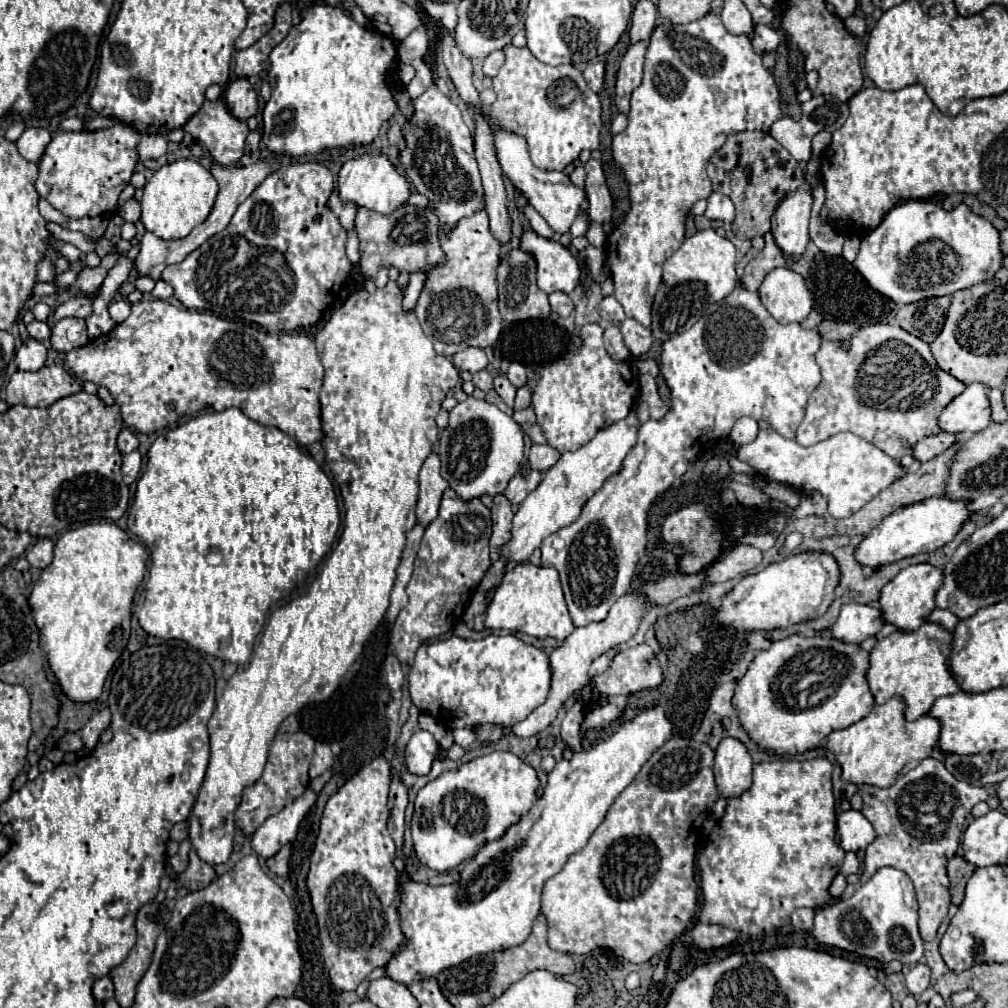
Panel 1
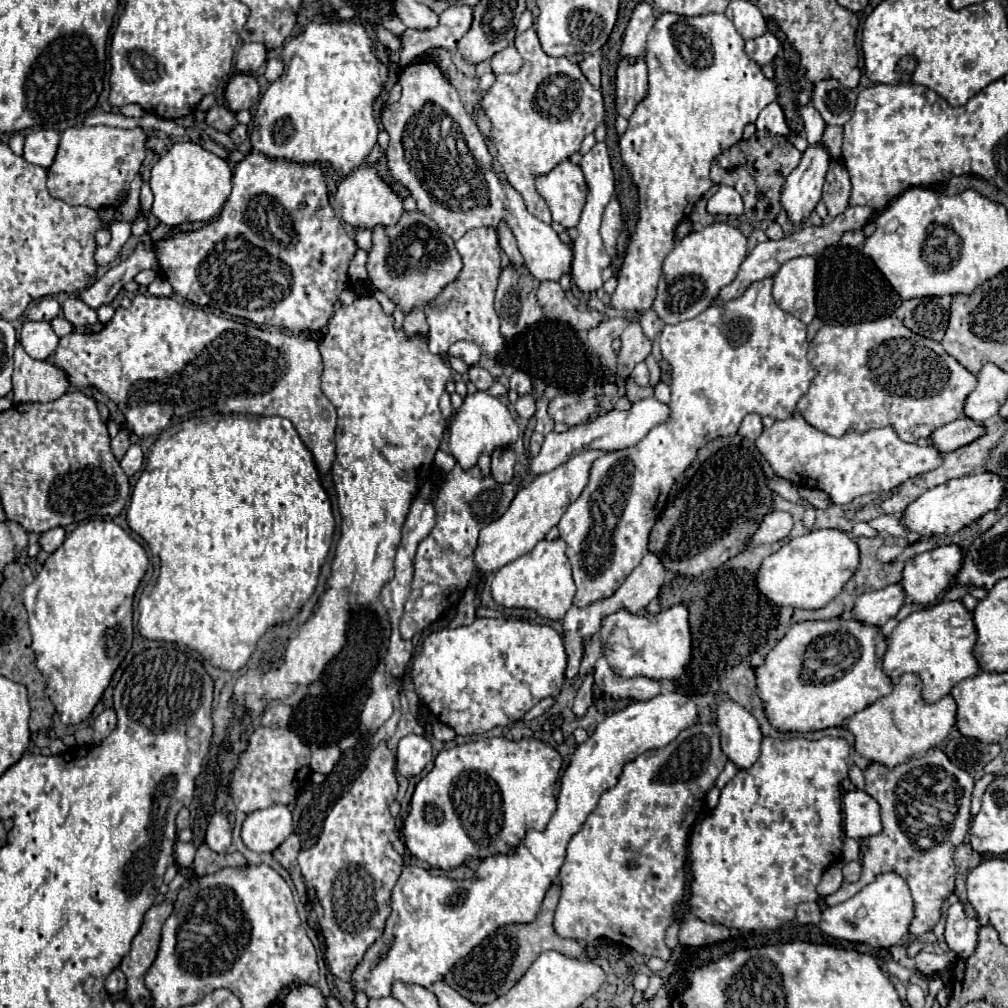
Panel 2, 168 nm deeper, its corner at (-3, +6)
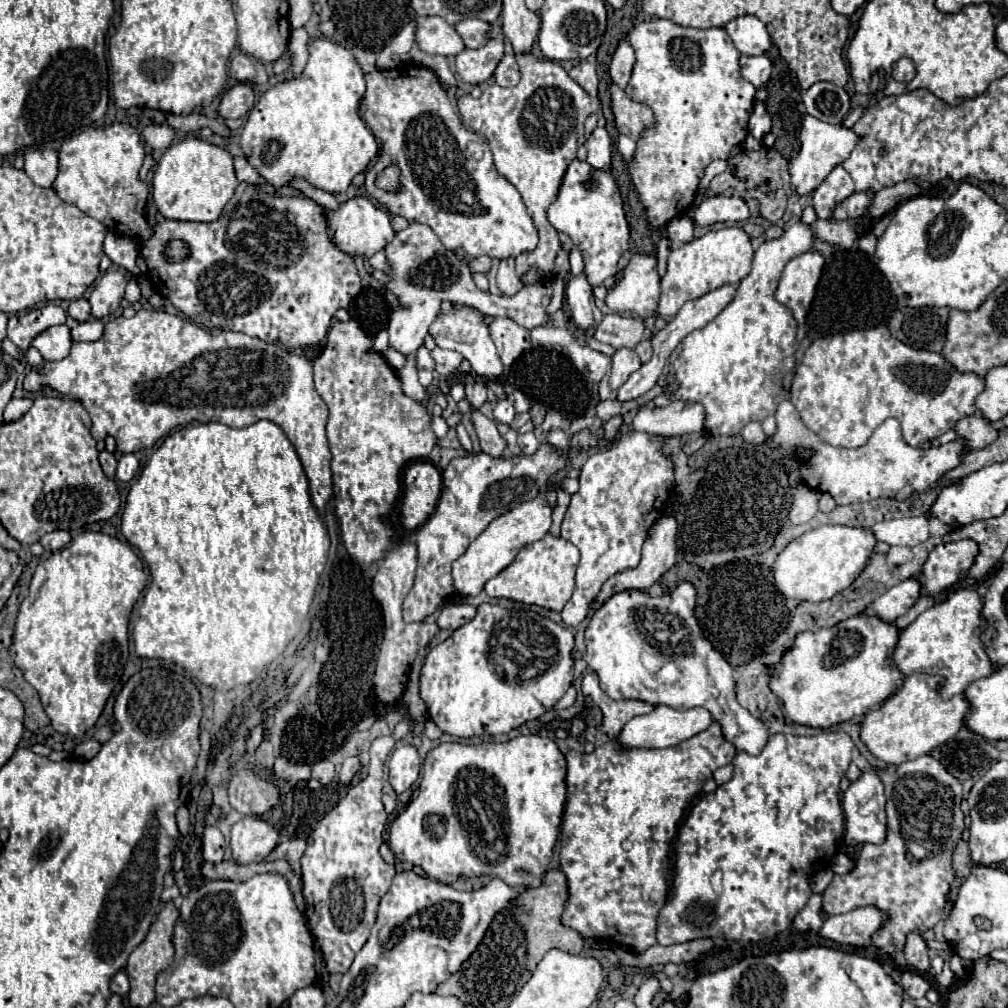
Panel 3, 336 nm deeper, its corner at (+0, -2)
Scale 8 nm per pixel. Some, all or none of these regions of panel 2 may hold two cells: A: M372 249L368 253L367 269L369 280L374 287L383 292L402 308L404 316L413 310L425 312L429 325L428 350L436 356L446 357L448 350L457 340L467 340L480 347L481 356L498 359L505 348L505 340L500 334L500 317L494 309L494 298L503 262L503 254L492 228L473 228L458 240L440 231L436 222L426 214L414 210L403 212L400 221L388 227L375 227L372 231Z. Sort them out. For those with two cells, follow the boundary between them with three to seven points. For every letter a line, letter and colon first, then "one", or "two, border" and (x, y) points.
A: two, border (455, 241), (454, 245), (462, 262), (461, 270), (456, 279), (424, 310)

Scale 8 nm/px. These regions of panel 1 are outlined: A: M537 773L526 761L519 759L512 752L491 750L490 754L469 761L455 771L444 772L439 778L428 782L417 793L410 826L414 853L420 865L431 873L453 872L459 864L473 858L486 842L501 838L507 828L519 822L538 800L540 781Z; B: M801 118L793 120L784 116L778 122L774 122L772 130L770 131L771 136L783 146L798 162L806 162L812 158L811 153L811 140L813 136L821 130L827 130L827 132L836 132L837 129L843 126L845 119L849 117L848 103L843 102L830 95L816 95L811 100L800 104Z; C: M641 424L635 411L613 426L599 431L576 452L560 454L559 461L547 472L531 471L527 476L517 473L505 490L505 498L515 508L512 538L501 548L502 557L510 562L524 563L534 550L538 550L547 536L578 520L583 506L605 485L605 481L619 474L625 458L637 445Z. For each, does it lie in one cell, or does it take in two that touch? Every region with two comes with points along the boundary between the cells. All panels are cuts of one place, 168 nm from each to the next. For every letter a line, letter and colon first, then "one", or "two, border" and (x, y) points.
A: one
B: one
C: two, border (542, 473), (540, 482), (516, 508)

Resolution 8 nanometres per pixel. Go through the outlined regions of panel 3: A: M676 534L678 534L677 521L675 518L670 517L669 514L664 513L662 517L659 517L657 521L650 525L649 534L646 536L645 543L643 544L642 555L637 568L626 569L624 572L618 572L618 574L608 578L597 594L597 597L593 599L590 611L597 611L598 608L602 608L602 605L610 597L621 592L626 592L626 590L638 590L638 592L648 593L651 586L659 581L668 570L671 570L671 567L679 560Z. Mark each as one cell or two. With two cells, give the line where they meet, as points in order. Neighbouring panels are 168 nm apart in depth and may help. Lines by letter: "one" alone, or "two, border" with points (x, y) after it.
A: one

